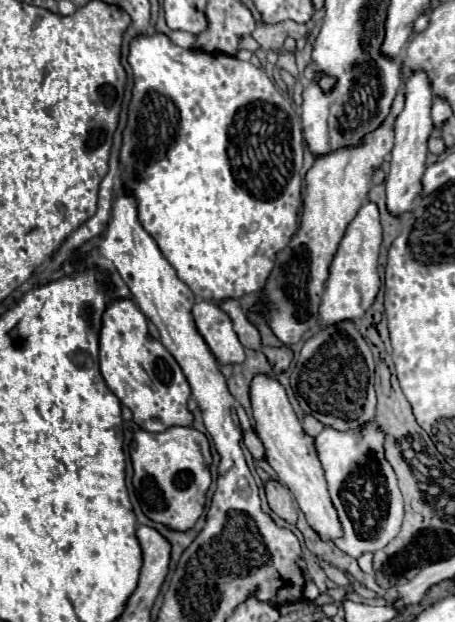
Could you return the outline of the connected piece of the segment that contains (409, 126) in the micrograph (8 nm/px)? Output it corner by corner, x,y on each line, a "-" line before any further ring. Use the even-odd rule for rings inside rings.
417,71
409,81
403,85
405,91
405,109
395,119
395,147
391,151
391,171
385,179
387,187
387,211
395,217
405,215
415,207
415,201
421,195
421,177
425,171
425,157
427,157
427,139
433,131
431,123
431,83
423,71

